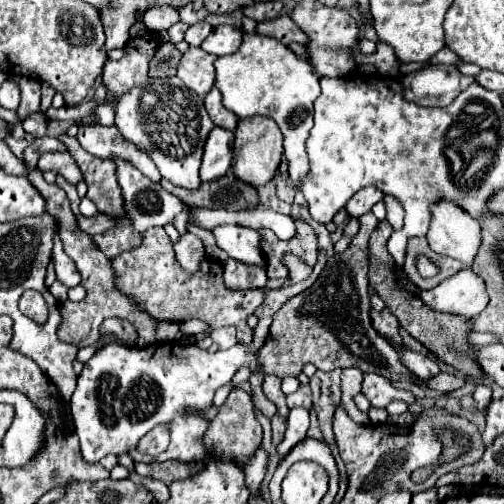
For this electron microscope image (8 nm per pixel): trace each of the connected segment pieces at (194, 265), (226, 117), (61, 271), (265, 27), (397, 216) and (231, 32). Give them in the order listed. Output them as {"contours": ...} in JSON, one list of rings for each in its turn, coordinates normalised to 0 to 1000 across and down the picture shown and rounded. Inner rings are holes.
{"contours":[[[[367,462],[359,466],[355,482],[343,490],[347,494],[347,514],[359,526],[359,534],[375,546],[395,538],[399,518],[407,514],[407,494],[395,470],[387,470],[383,462]]],[[[423,173],[411,185],[411,192],[407,192],[407,216],[411,216],[411,224],[415,224],[415,232],[423,236],[427,248],[435,248],[435,252],[442,252],[450,260],[466,260],[466,252],[470,252],[470,228],[442,212],[435,177]]],[[[109,462],[109,482],[105,482],[103,512],[113,554],[131,565],[135,571],[149,569],[161,560],[161,546],[153,538],[149,524],[137,512],[133,502],[125,498],[121,474]]],[[[558,26],[558,30],[554,30],[550,38],[542,38],[542,42],[518,42],[518,46],[510,46],[506,62],[510,62],[514,69],[546,73],[546,77],[554,77],[554,81],[565,85],[565,89],[573,89],[573,85],[581,85],[581,81],[589,81],[589,85],[597,85],[597,89],[609,89],[609,69],[585,50],[581,38],[573,38],[573,30],[565,30],[565,26]]],[[[766,387],[760,393],[766,405],[766,435],[776,444],[776,448],[786,454],[794,454],[800,448],[802,437],[802,415],[792,397],[776,391],[774,387]]],[[[431,50],[423,58],[423,65],[399,85],[399,97],[419,109],[431,109],[431,113],[454,109],[474,97],[478,73],[482,73],[482,65],[474,58],[466,58],[462,50]]]]}

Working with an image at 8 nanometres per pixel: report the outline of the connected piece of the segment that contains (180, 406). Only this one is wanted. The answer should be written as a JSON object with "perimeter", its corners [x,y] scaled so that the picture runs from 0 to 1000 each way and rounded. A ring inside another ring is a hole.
{"perimeter":[[[313,679],[284,692],[228,681],[200,688],[181,716],[169,720],[145,780],[145,835],[161,871],[161,899],[169,915],[192,919],[212,899],[252,899],[264,915],[351,911],[403,919],[411,911],[411,895],[403,891],[411,835],[367,815],[415,812],[427,776],[450,764],[478,724],[494,724],[498,736],[502,728],[510,732],[510,696],[494,704],[490,692],[490,685],[466,685],[446,696],[415,700],[387,681],[363,685],[347,679]],[[312,843],[331,843],[339,863],[335,887],[312,907],[268,895],[276,871]]]}

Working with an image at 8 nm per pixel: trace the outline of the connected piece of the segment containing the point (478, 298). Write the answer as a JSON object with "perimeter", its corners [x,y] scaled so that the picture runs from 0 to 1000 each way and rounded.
{"perimeter":[[[931,530],[915,534],[891,554],[879,554],[867,569],[835,577],[835,597],[859,617],[903,621],[927,633],[942,633],[966,605],[962,562]]]}

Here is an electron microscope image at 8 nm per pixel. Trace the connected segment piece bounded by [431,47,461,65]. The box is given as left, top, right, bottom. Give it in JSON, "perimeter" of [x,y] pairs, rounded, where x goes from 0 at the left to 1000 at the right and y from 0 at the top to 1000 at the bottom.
{"perimeter":[[[883,93],[883,97],[875,97],[867,109],[855,113],[855,125],[891,125],[891,129],[907,129],[907,125],[915,125],[915,121],[907,117],[903,105],[891,101],[891,93]]]}

